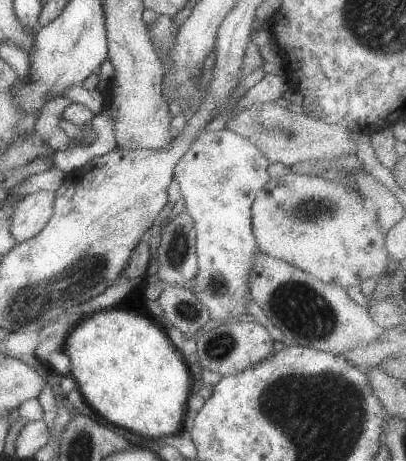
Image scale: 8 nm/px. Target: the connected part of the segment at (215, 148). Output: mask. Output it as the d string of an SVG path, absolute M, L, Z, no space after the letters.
M228 128L202 134L186 150L173 169L173 181L179 185L180 196L185 201L185 210L193 219L195 229L195 252L197 272L191 279L194 297L206 307L209 319L219 324L240 317L252 299L249 295L249 271L259 251L251 230L250 208L258 190L268 181L266 159L258 147L244 136Z

